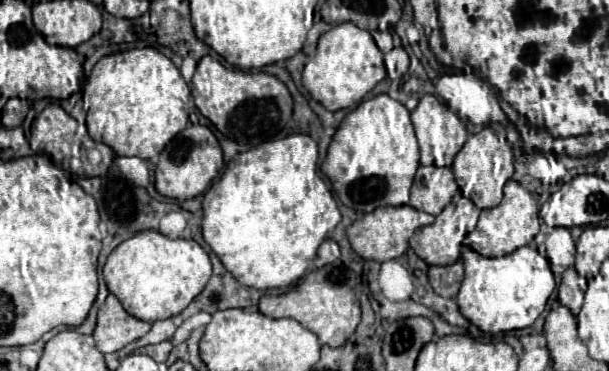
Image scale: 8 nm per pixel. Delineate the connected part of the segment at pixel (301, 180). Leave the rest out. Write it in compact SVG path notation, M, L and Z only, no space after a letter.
M297 133L285 139L265 141L249 151L237 153L227 163L223 175L205 193L201 221L203 239L239 283L263 292L296 284L315 259L317 247L341 221L332 192L317 173L318 154L317 143L307 134Z

